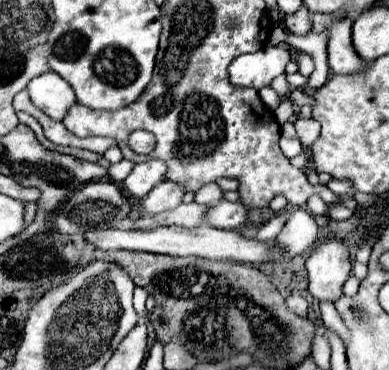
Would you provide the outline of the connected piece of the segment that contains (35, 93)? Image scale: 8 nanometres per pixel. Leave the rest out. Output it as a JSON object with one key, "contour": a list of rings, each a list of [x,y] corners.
{"contour":[[[46,72],[32,78],[26,90],[34,106],[54,120],[62,120],[68,108],[76,104],[74,90],[56,72]]]}

